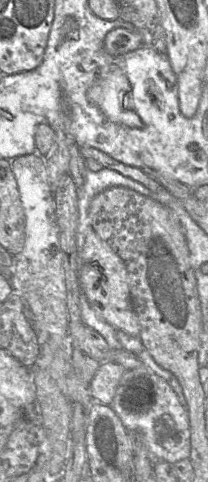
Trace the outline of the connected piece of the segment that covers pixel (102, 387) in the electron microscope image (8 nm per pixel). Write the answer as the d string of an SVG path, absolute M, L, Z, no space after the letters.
M113 361L101 362L100 368L90 383L94 402L111 406L118 384L126 369Z

